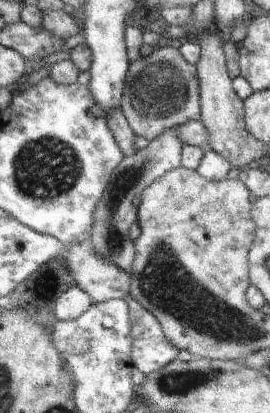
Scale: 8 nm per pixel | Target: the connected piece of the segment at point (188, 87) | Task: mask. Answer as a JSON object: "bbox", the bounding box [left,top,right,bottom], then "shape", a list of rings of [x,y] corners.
{"bbox":[120,47,200,140],"shape":[[[174,47],[155,49],[129,65],[120,107],[135,136],[153,140],[165,129],[200,119],[200,88],[196,65],[189,64]]]}

